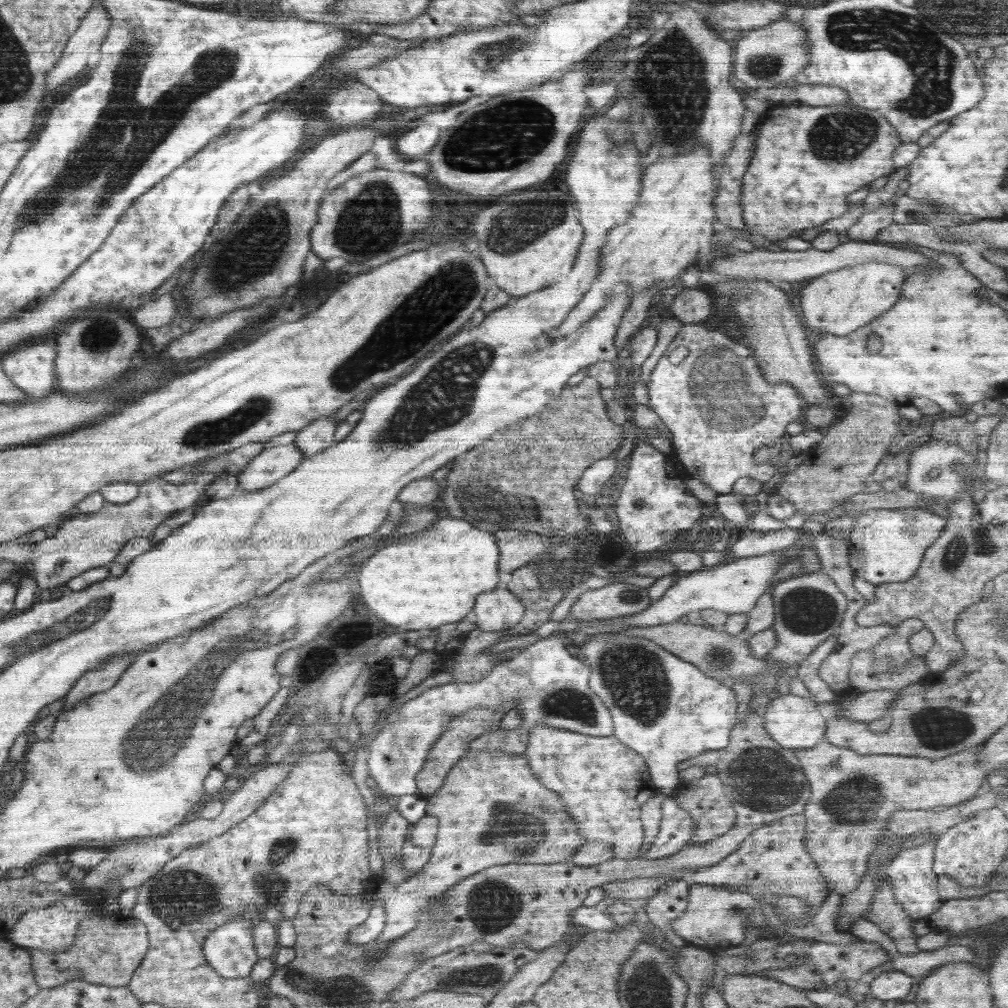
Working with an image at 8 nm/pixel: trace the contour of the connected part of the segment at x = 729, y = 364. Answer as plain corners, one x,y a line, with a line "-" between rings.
686,323
666,348
647,384
648,407
672,433
674,455
684,472
689,478
701,480
717,494
731,493
736,480
742,477
767,483
777,472
776,465
771,466
769,461
756,464
753,454
762,447
776,446
776,441
787,435
786,425
802,419
806,409
799,392
787,382
767,382
753,358
752,349
710,326

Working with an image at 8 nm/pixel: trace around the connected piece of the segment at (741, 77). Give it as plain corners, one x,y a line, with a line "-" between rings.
780,18
768,26
750,30
744,38
735,39
733,63
736,84
760,91
786,86
804,66
808,67
809,48
806,47
806,32
798,22
792,22
790,18

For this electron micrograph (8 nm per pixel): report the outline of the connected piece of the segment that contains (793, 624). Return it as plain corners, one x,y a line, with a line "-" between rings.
823,570
811,572
808,574
800,573
776,582
771,590
773,607
774,607
774,623
771,627
776,631
776,639
778,644
765,656
771,662
777,662
783,668
789,666
797,666
812,651
816,650
822,642
828,637
836,635
843,623
843,616
847,611
848,599
845,594
833,583
833,580

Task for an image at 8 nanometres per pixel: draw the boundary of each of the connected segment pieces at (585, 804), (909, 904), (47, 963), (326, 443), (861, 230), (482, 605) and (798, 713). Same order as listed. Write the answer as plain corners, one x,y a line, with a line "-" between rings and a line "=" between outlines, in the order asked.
540,724
529,731
529,743
525,754
536,779
562,795
566,811
574,815
575,822
579,823
580,833
588,843
607,842
611,844
614,859
630,860
640,856
644,840
641,808
657,792
657,788
650,778
646,761
635,750
622,744
613,734
607,737
586,736
571,730
=
930,831
930,839
918,847
904,849
885,866
884,872
891,884
892,894
908,913
910,918
927,918
936,912
943,903
943,898
937,891
938,875
933,871
934,849
940,832
=
88,911
88,916
79,925
78,936
70,949
60,952
27,947
23,949
31,954
36,983
46,990
76,980
96,985
127,986
135,971
142,965
150,946
146,924
140,919
120,913
=
334,415
317,418
306,428
297,432
294,443
299,446
303,454
306,454
304,458
310,459
335,443
335,432
341,423
334,421
=
895,198
885,203
882,208
862,213
845,234
849,235
850,240
874,241
882,229
888,228
893,223
894,200
=
496,588
487,593
479,594
480,600
476,601
474,612
476,612
476,629
482,631
506,631
516,627
521,622
523,614
526,612
521,599
514,592
508,589
=
790,692
779,695
767,704
763,728
772,740
775,740
782,748
805,749
812,748
824,740
826,720
816,707
817,703
806,697
797,696

